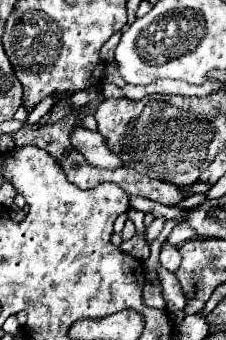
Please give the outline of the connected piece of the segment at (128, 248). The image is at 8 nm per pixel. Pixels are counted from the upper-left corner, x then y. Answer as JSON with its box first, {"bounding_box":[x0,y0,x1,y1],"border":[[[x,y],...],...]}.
{"bounding_box":[119,234,149,262],"border":[[[137,234],[137,236],[133,236],[131,240],[121,242],[119,248],[121,248],[125,254],[129,254],[129,256],[141,260],[141,262],[145,262],[145,260],[149,258],[149,244],[147,244],[147,238],[145,238],[143,234]]]}

